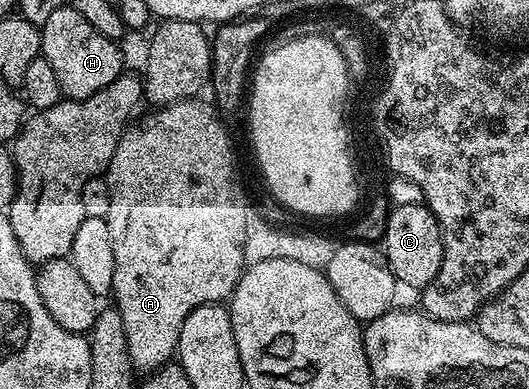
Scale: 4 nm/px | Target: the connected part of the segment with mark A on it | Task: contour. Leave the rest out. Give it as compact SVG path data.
M195 98L170 103L167 107L153 110L153 115L148 115L140 124L129 126L118 141L118 149L114 149L114 157L108 162L106 178L110 189L110 237L114 240L114 281L111 294L116 295L115 308L122 317L122 325L126 329L126 343L132 358L132 366L137 372L151 373L164 366L176 355L178 337L182 329L182 321L190 317L194 309L207 303L223 304L231 300L232 290L238 285L240 276L246 270L243 246L246 245L246 213L250 202L244 196L244 187L236 176L236 155L232 152L232 143L228 140L228 131L219 123L217 112L204 103L196 103Z

